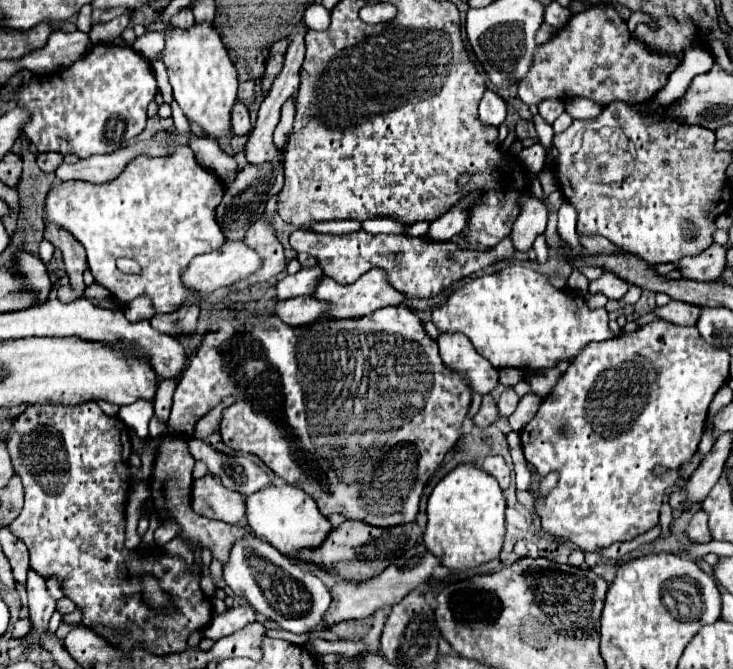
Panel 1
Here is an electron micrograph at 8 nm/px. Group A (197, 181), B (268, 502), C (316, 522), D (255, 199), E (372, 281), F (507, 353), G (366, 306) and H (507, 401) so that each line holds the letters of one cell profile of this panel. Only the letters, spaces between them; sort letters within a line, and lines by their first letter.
A
B C
D
E G
F
H

